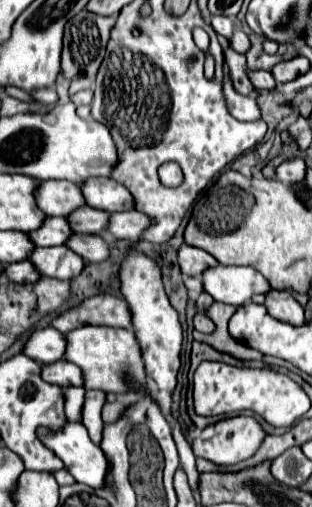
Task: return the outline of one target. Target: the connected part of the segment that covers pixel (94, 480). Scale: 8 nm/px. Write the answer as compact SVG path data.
M66 421L64 427L52 431L48 427L38 429L38 439L52 449L64 463L64 469L78 481L90 487L102 487L108 471L108 461L98 445L88 437L82 423Z

